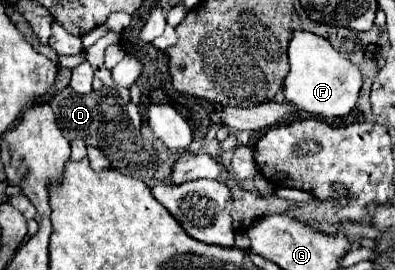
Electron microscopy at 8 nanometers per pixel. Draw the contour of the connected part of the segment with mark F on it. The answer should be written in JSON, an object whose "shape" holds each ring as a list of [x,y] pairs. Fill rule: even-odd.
{"shape":[[[296,31],[288,47],[290,73],[284,79],[284,95],[300,111],[318,117],[344,117],[348,115],[360,95],[362,73],[360,69],[344,59],[324,37],[308,31]]]}

